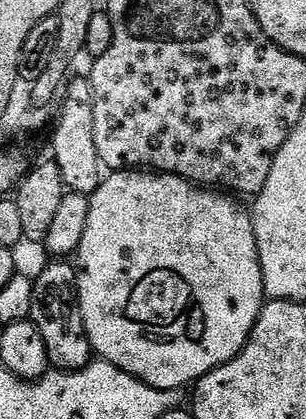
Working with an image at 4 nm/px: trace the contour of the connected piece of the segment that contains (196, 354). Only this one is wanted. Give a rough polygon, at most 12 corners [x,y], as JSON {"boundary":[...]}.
{"boundary":[[151,170],[90,197],[91,351],[195,385],[264,309],[252,217]]}

